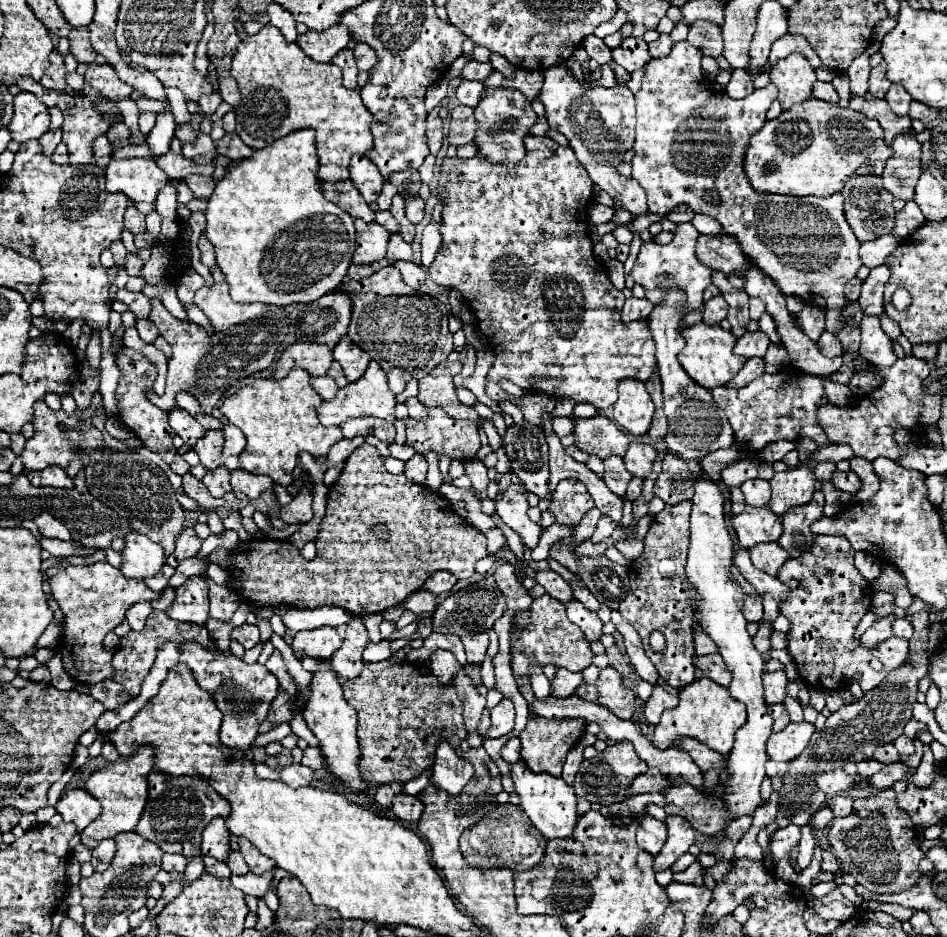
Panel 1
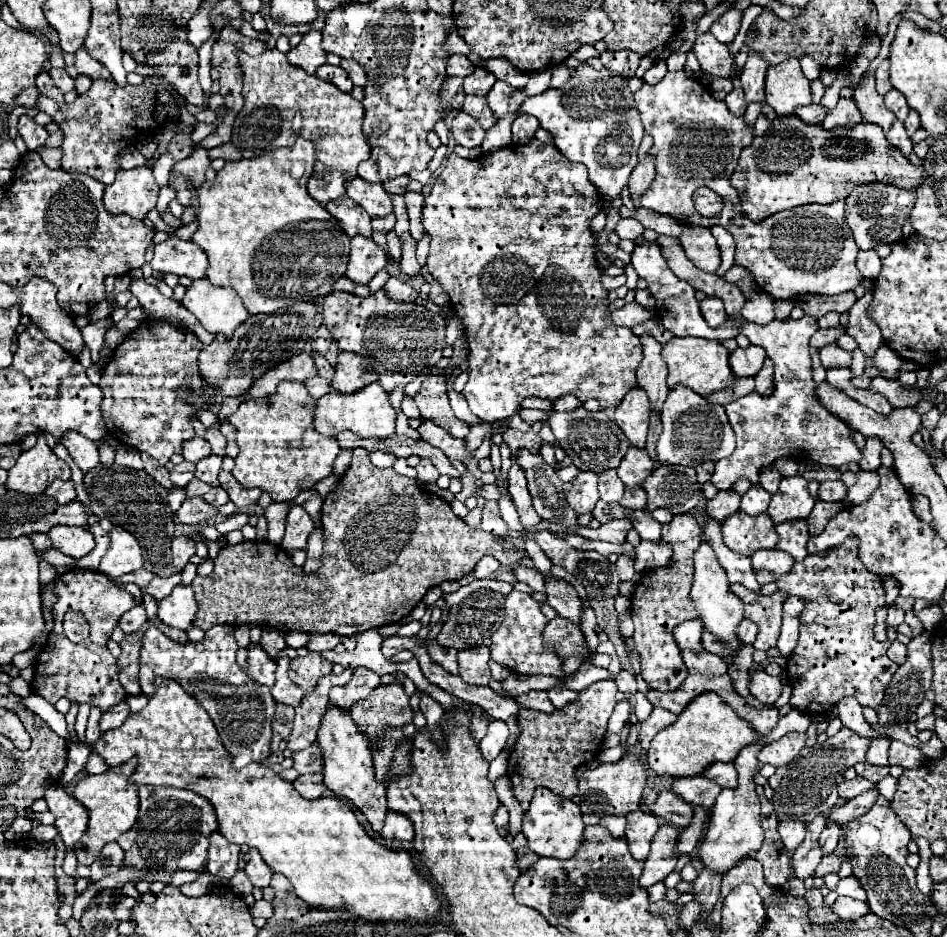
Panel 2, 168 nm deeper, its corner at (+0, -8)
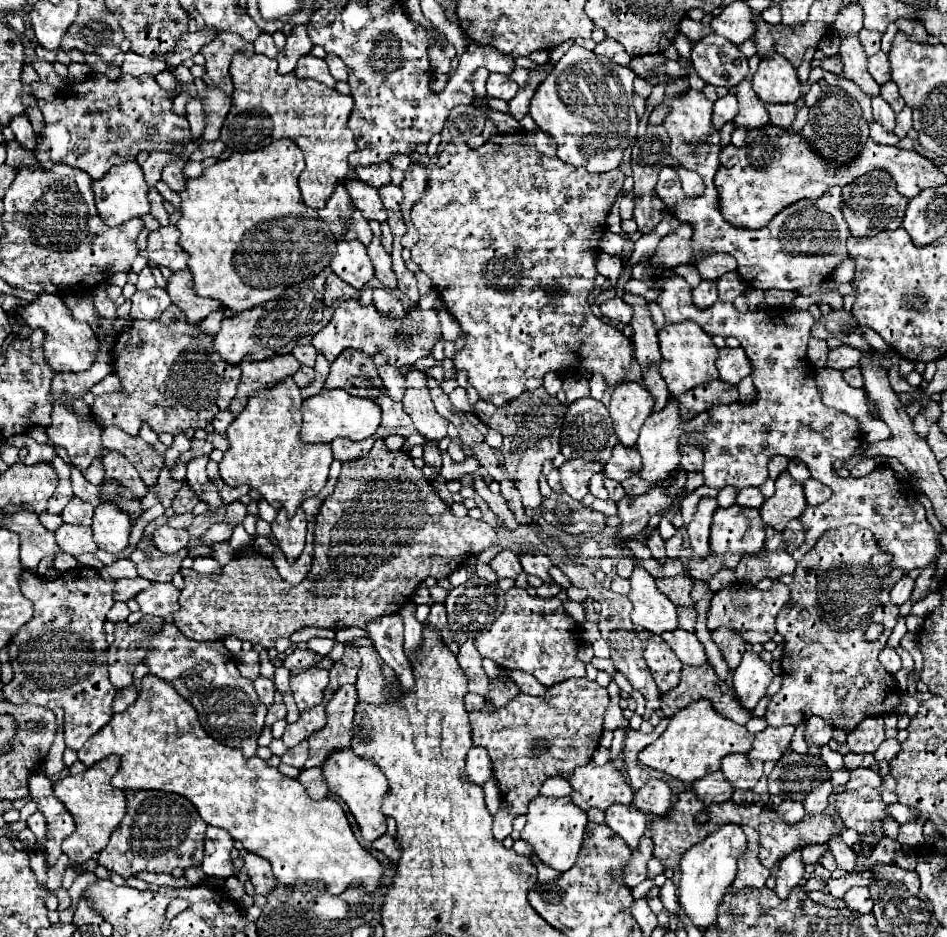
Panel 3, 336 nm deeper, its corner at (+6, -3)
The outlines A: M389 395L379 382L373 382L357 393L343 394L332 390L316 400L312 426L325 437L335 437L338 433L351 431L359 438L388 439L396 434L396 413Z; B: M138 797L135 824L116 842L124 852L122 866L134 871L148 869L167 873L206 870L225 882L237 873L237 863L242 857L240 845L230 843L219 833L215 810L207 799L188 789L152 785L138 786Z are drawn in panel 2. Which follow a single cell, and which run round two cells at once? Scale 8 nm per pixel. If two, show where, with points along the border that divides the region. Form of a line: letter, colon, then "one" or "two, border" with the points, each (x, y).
A: one
B: two, border (217, 830), (209, 838), (206, 869)

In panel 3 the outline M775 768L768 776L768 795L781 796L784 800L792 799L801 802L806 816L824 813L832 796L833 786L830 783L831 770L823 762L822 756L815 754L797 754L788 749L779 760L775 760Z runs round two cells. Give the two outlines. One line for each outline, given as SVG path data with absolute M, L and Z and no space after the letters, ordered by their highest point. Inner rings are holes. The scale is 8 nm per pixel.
M788 749L768 776L768 795L781 796L784 800L801 802L814 787L830 782L831 770L823 762L822 756L815 754L797 754Z
M830 782L821 783L821 786L814 787L813 791L810 791L810 793L806 795L806 798L802 803L806 816L824 813L832 793L833 786Z

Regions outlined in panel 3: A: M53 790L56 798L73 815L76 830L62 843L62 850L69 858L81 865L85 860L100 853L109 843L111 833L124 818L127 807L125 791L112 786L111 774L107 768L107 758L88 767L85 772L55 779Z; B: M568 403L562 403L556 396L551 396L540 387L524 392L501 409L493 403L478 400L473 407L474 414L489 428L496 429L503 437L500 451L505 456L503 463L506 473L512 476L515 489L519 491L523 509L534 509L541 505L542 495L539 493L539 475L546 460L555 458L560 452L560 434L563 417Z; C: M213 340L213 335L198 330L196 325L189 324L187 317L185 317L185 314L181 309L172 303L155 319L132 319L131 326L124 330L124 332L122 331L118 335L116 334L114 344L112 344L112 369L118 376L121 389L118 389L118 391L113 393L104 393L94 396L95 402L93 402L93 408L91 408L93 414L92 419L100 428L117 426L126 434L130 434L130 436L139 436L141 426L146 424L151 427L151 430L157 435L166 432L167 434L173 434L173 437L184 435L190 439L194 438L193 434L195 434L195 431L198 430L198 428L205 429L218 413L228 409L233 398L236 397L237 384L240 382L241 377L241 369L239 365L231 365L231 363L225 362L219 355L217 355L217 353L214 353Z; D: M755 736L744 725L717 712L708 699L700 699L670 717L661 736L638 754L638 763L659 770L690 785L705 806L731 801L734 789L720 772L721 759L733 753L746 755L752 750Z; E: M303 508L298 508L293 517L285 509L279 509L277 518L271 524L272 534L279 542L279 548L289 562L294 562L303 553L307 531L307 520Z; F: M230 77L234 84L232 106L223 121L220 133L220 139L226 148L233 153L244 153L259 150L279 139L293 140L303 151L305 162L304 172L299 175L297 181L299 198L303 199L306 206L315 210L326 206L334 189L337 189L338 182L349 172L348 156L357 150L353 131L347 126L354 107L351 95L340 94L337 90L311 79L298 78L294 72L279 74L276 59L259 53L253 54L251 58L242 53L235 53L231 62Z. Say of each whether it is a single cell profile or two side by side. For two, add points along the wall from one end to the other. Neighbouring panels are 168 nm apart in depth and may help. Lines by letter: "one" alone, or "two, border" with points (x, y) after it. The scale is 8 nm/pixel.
A: one
B: one
C: one
D: two, border (719, 771), (709, 772), (694, 780), (690, 785)
E: one
F: one

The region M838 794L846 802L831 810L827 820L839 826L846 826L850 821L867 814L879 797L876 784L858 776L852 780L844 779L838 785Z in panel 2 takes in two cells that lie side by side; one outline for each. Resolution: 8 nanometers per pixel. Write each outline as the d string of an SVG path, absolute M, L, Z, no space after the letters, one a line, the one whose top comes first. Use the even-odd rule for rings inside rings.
M857 776L852 780L844 779L838 785L838 794L842 799L849 801L865 793L865 791L874 790L874 788L876 788L876 784L873 781Z
M876 788L865 791L858 797L846 801L843 805L836 806L829 813L827 820L830 823L837 823L839 826L846 826L850 821L867 814L867 811L872 809L872 804L875 804L878 797L879 791Z

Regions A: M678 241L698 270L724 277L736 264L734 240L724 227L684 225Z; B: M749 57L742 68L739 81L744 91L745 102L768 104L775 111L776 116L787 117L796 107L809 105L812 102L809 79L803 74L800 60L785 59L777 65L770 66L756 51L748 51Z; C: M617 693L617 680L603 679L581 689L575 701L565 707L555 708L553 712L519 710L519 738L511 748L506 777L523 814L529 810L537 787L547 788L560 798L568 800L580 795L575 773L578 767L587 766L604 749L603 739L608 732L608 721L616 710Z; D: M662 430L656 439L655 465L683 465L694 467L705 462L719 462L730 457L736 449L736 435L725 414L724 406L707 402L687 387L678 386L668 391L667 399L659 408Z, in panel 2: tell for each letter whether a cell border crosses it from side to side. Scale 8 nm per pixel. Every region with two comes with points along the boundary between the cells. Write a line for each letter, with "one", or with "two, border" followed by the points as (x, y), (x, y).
A: two, border (710, 228), (710, 233), (715, 239), (720, 253), (720, 263), (716, 272)
B: two, border (770, 66), (764, 74), (764, 100), (766, 103)
C: one
D: one

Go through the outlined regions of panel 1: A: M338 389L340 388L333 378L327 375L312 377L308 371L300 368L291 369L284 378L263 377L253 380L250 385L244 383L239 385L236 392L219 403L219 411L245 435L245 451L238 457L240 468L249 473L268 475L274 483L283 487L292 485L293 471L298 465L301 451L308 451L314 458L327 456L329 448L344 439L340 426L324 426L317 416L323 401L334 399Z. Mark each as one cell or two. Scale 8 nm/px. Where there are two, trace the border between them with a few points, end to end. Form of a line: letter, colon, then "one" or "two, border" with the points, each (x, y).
A: two, border (312, 377), (312, 388), (324, 400)

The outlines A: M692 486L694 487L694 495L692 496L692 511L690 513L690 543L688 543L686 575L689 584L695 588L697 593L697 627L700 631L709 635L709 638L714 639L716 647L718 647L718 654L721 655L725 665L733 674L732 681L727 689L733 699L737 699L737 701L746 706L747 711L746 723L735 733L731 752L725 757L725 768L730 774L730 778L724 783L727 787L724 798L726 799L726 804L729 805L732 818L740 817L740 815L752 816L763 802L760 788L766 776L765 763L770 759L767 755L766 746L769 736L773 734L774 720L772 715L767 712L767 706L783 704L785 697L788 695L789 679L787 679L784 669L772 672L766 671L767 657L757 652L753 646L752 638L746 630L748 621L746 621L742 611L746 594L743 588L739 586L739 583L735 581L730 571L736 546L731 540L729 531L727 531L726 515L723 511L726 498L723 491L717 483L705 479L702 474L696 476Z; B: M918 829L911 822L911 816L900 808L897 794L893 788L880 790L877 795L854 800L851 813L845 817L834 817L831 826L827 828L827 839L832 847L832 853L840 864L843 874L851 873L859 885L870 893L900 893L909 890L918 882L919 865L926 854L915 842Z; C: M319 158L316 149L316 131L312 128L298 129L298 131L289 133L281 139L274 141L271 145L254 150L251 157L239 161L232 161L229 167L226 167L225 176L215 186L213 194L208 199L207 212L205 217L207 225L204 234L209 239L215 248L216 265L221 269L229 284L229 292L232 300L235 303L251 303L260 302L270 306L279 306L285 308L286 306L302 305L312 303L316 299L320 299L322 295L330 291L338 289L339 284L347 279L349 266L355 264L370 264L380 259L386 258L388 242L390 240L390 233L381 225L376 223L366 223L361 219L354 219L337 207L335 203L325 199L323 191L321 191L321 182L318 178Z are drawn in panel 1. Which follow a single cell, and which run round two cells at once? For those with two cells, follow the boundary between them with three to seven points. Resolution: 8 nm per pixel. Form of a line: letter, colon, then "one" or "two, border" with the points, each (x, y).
A: two, border (766, 671), (761, 677), (764, 700), (767, 705)
B: one
C: two, border (354, 220), (355, 246), (351, 258), (352, 262)

